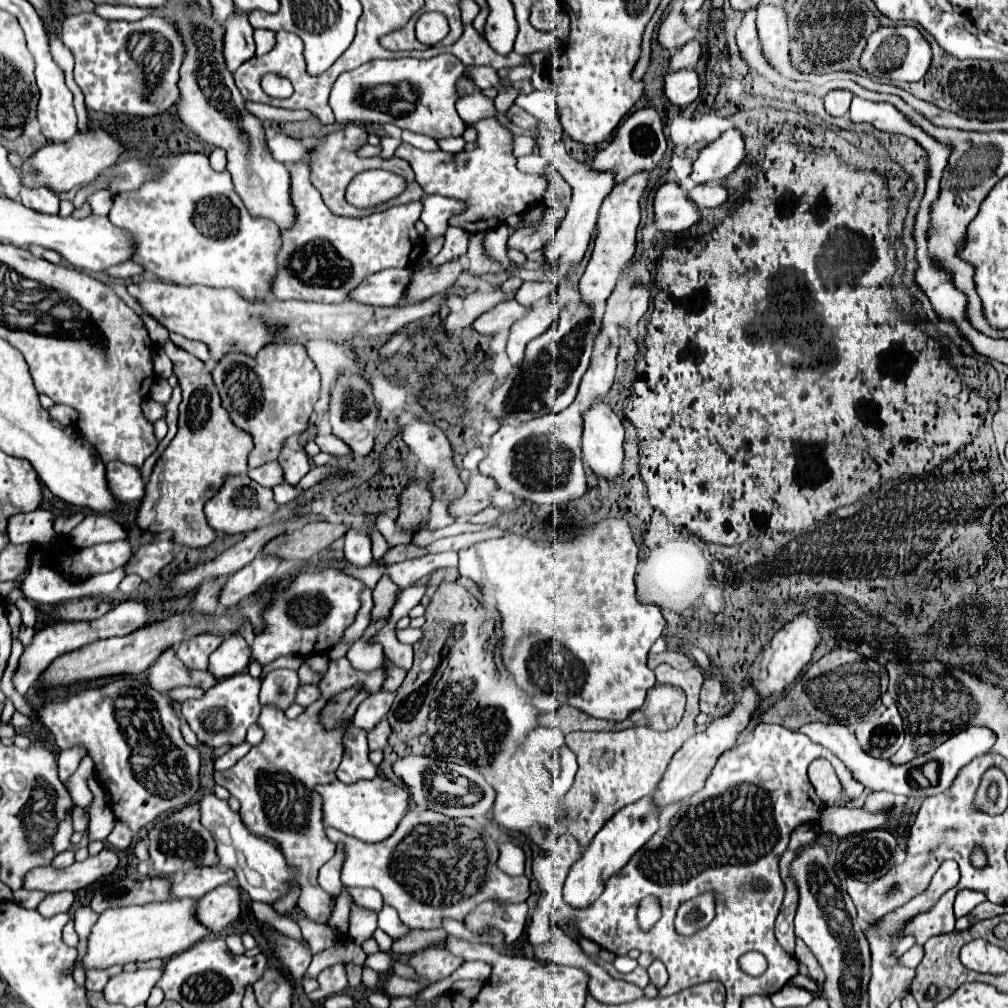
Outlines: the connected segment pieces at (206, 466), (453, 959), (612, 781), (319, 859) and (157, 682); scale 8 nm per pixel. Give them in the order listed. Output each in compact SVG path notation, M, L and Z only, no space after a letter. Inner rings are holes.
M170 339L162 349L172 359L174 373L182 387L180 421L176 437L158 459L150 481L146 483L146 495L140 501L136 525L148 533L170 531L176 545L206 547L214 543L218 535L208 527L202 509L206 501L218 493L228 475L242 475L248 471L246 459L254 443L246 431L234 427L228 413L222 409L220 395L206 365L188 351L176 347Z
M430 945L422 951L412 953L406 963L416 971L416 981L420 983L420 987L426 989L436 981L450 977L464 963L464 959L452 955L440 945Z
M666 663L658 665L654 669L658 683L672 683L684 689L686 693L686 713L670 731L654 731L648 727L630 727L618 733L594 733L594 731L574 731L566 735L566 747L572 749L578 757L578 773L574 779L572 789L564 797L564 805L568 807L568 817L554 829L550 829L554 835L570 833L578 839L580 847L586 849L586 845L592 841L592 831L598 831L604 827L604 823L614 817L624 805L636 803L638 799L652 795L654 787L660 783L672 755L682 747L682 743L694 735L696 729L696 715L698 709L698 693L700 685L704 681L704 675L698 667L690 671L678 671Z
M347 657L330 661L328 671L324 673L322 681L318 683L318 689L320 689L320 699L318 701L314 701L310 707L306 707L304 713L298 715L296 719L286 719L286 715L282 711L278 711L276 707L262 707L262 711L258 715L258 725L264 729L264 739L258 745L254 745L248 751L248 755L242 757L234 767L230 767L226 771L216 771L214 773L214 781L218 785L222 785L224 789L228 789L230 795L240 801L240 805L242 805L242 809L240 809L242 823L254 835L266 837L270 841L276 841L280 845L286 861L290 863L290 867L294 867L298 871L298 883L302 887L300 907L306 909L306 913L310 917L314 917L314 919L316 917L330 917L330 913L326 913L326 911L330 911L328 909L330 895L318 885L316 877L318 877L318 869L326 861L330 861L334 851L336 851L336 845L324 833L324 825L322 825L322 797L314 791L314 785L330 783L330 781L336 779L336 769L338 769L340 759L342 759L342 735L346 731L346 727L338 729L338 731L324 731L322 725L318 725L318 711L330 701L332 695L352 687L354 683L362 683L362 687L366 687L368 693L376 693L378 689L382 689L382 679L386 678L386 669L390 669L393 666L389 660L385 659L378 671L362 673L362 671L356 671L351 666Z
M168 647L148 669L148 683L156 691L166 693L168 689L180 687L180 685L192 685L210 689L214 687L216 679L208 671L190 671L182 665L182 661L176 657L176 651Z

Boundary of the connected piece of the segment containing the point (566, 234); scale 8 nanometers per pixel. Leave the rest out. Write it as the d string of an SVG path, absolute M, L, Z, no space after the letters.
M546 131L540 133L540 145L542 145L542 153L550 153L550 163L562 173L562 177L572 185L572 203L568 207L568 213L562 221L562 227L560 231L556 233L554 241L546 247L544 251L544 261L546 261L546 267L558 271L558 269L574 269L582 263L582 257L588 249L588 243L590 243L590 233L596 225L596 217L598 217L598 207L600 203L604 201L604 197L612 191L614 187L614 175L610 173L598 173L594 169L590 169L588 163L578 163L576 159L572 159L564 147L548 147L546 149Z

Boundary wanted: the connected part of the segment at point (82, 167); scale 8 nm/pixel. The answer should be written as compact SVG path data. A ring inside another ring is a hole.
M96 129L92 133L78 133L68 143L50 143L30 155L22 165L22 185L30 189L46 187L54 193L66 193L78 185L94 181L104 169L112 167L122 153L122 143L102 129Z

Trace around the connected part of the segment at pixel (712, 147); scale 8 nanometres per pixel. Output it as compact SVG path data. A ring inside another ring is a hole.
M736 129L724 131L714 143L706 145L692 165L690 179L708 183L732 173L744 159L744 139Z

